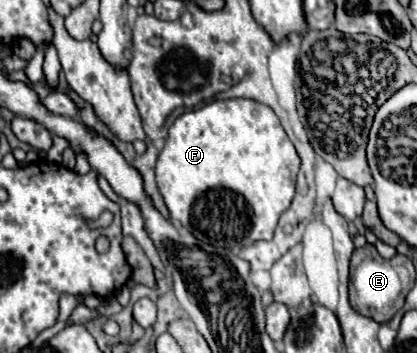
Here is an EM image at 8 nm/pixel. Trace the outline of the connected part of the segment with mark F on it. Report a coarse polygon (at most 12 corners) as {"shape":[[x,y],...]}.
{"shape":[[276,113],[180,115],[156,163],[200,243],[274,237],[300,157]]}

